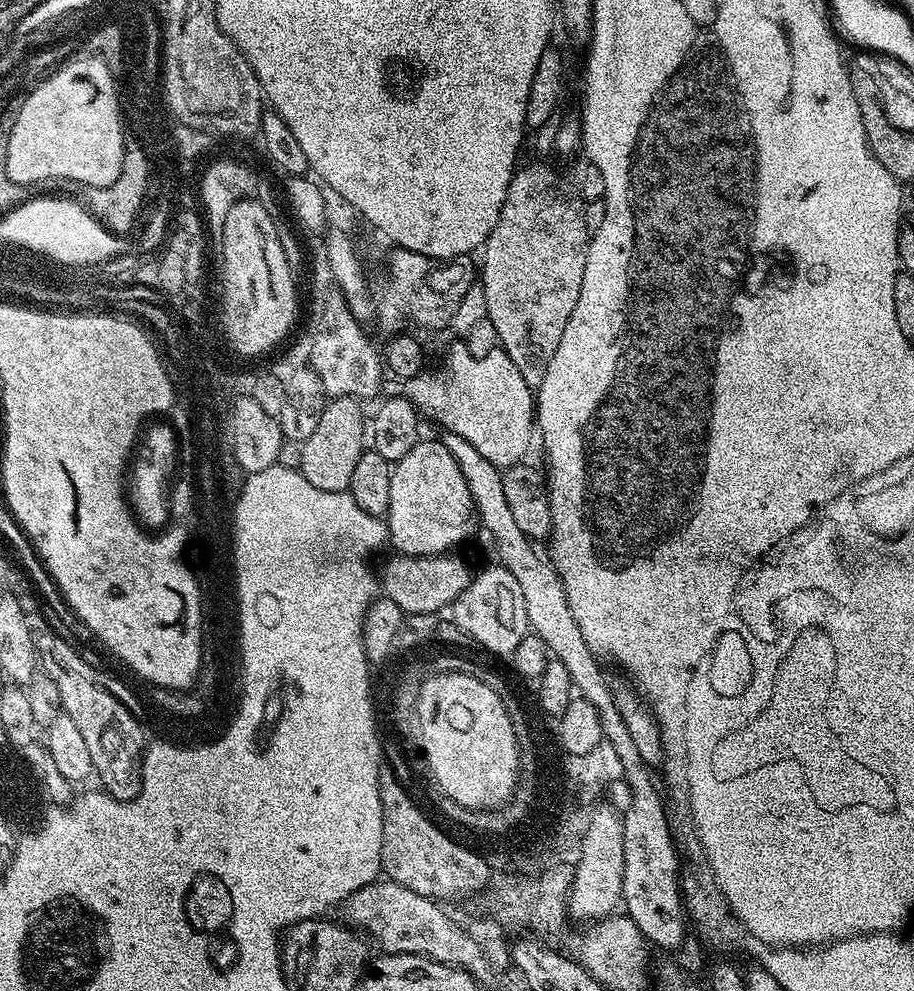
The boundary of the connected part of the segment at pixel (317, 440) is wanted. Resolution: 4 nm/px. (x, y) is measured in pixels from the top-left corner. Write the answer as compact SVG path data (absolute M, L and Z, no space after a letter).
M337 396L327 401L322 416L318 418L318 426L298 448L298 471L306 478L306 482L310 482L310 486L318 486L318 490L331 492L348 491L354 466L360 455L366 451L366 412L364 416L360 408L363 408L361 401L352 396Z

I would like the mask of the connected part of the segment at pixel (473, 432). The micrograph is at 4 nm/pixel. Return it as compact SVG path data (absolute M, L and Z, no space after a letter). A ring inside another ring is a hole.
M452 344L448 348L448 357L444 360L444 372L437 376L421 374L410 378L403 385L402 392L421 417L428 419L429 416L434 423L441 424L443 431L453 432L466 439L487 462L503 470L512 464L521 463L527 457L524 455L532 440L534 444L534 389L526 384L504 349L500 346L494 348L493 352L488 352L485 356L471 356L466 345Z

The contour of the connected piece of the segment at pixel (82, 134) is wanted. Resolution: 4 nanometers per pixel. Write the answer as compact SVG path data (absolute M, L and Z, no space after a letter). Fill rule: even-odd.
M70 59L68 64L45 75L25 98L10 133L2 167L14 182L29 186L37 186L43 180L73 180L76 186L110 186L122 170L124 153L120 148L125 139L120 133L120 124L116 124L116 100L112 100L112 80L108 80L104 60L76 62Z

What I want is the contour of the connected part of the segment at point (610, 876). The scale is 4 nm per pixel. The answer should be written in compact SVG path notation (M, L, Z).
M596 816L592 832L588 832L588 844L584 844L584 864L580 864L580 876L574 872L570 876L570 891L566 896L566 912L569 917L595 922L613 915L621 907L624 869L623 833L623 819L612 820L612 816Z

